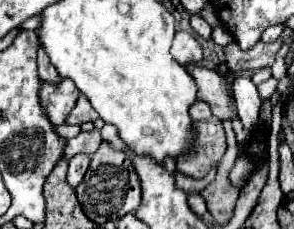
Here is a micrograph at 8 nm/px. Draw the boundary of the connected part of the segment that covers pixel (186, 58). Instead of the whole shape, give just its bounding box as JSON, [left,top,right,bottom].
[170,32,202,66]

